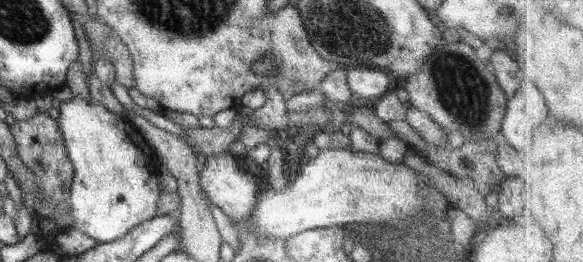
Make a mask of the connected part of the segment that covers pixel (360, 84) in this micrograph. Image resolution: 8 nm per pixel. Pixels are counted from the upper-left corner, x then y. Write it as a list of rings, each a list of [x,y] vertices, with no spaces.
[[[345,68],[347,86],[355,96],[361,98],[382,97],[389,92],[394,79],[389,72],[381,69]]]

